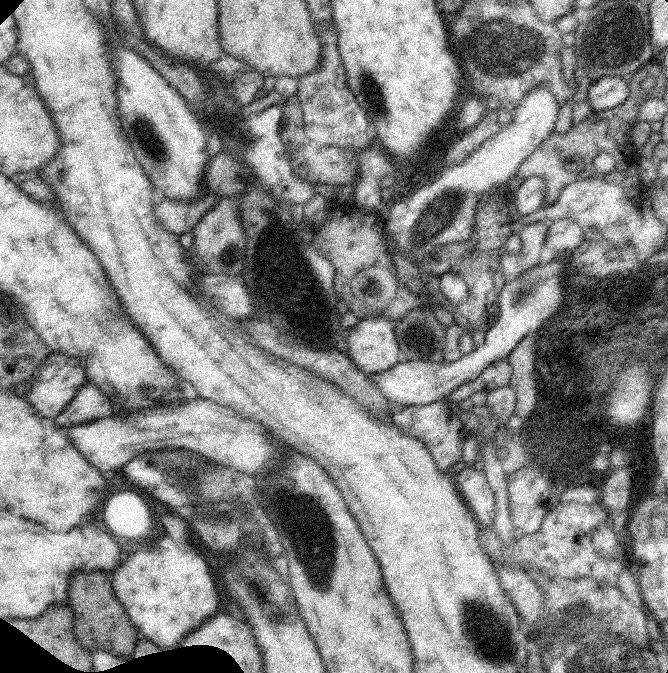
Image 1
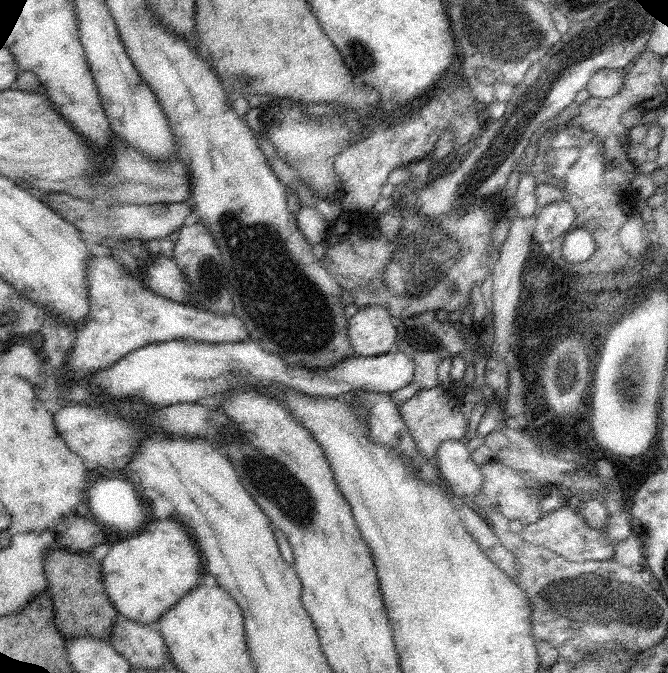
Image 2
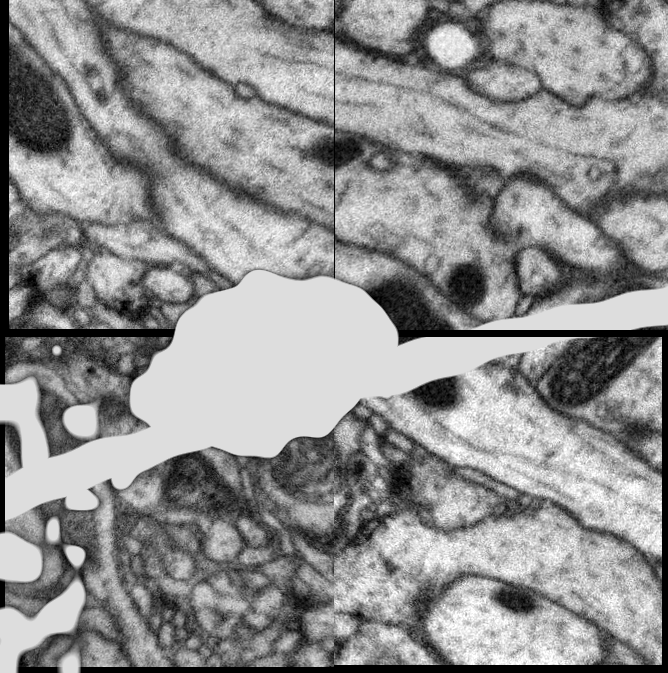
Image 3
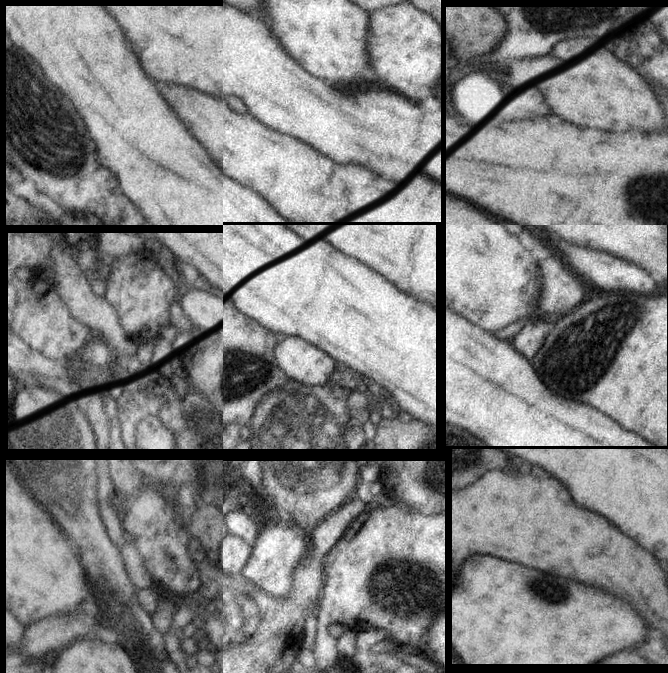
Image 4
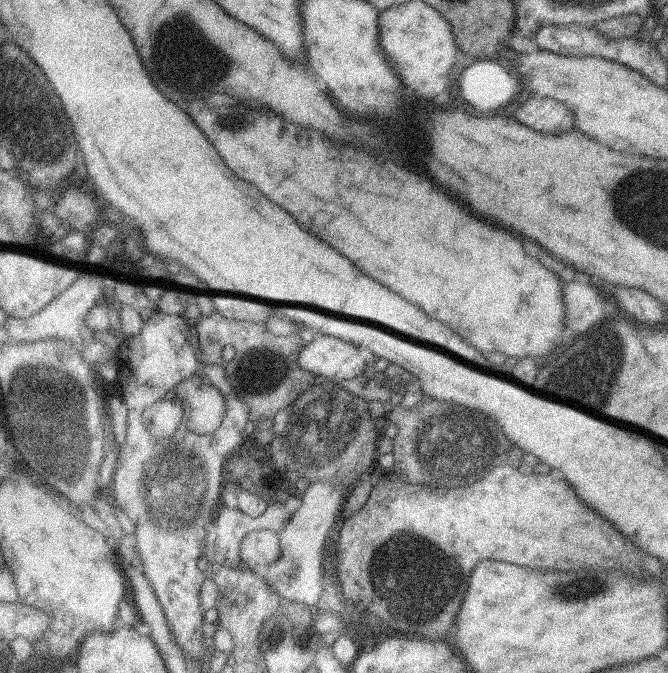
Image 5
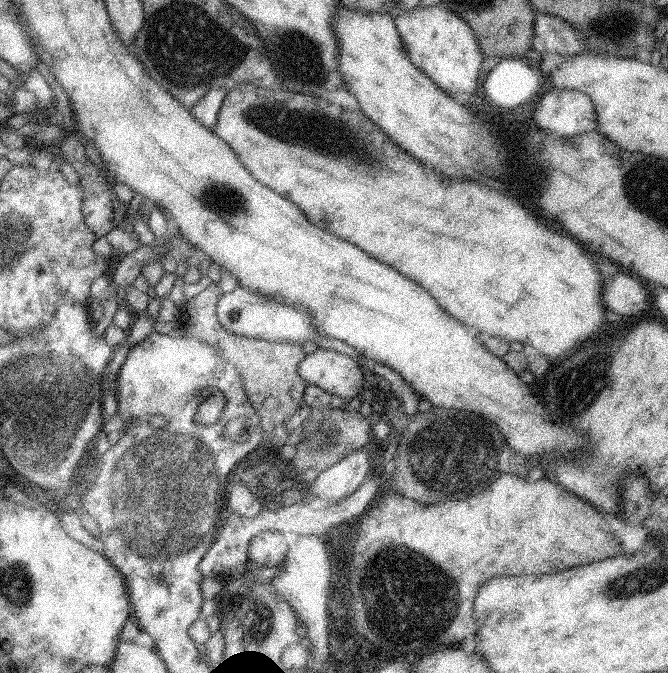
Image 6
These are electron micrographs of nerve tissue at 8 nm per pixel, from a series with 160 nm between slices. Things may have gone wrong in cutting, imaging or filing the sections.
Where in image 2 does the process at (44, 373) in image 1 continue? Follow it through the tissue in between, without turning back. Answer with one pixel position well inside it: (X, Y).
(124, 313)

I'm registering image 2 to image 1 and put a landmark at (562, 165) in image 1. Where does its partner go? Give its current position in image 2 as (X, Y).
(564, 153)

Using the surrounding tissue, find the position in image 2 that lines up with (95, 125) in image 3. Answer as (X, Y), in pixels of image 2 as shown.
(410, 632)

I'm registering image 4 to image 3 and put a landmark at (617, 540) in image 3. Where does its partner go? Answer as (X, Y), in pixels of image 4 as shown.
(614, 519)

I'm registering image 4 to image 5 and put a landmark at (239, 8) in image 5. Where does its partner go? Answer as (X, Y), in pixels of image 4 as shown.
(238, 4)

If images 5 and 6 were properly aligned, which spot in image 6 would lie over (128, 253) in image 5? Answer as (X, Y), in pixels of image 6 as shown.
(139, 241)

